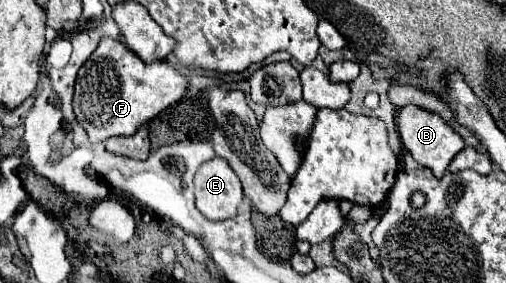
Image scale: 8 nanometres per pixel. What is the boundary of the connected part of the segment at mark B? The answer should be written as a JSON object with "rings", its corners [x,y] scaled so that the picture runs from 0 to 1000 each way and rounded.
{"rings":[[[804,371],[804,378],[789,385],[785,406],[781,406],[781,442],[785,442],[785,463],[789,463],[796,519],[816,548],[816,562],[828,583],[848,590],[856,604],[856,618],[868,625],[868,633],[879,618],[883,583],[903,548],[903,534],[911,534],[919,519],[915,484],[903,477],[891,449],[883,449],[883,435],[868,406],[836,392],[828,378]]]}

